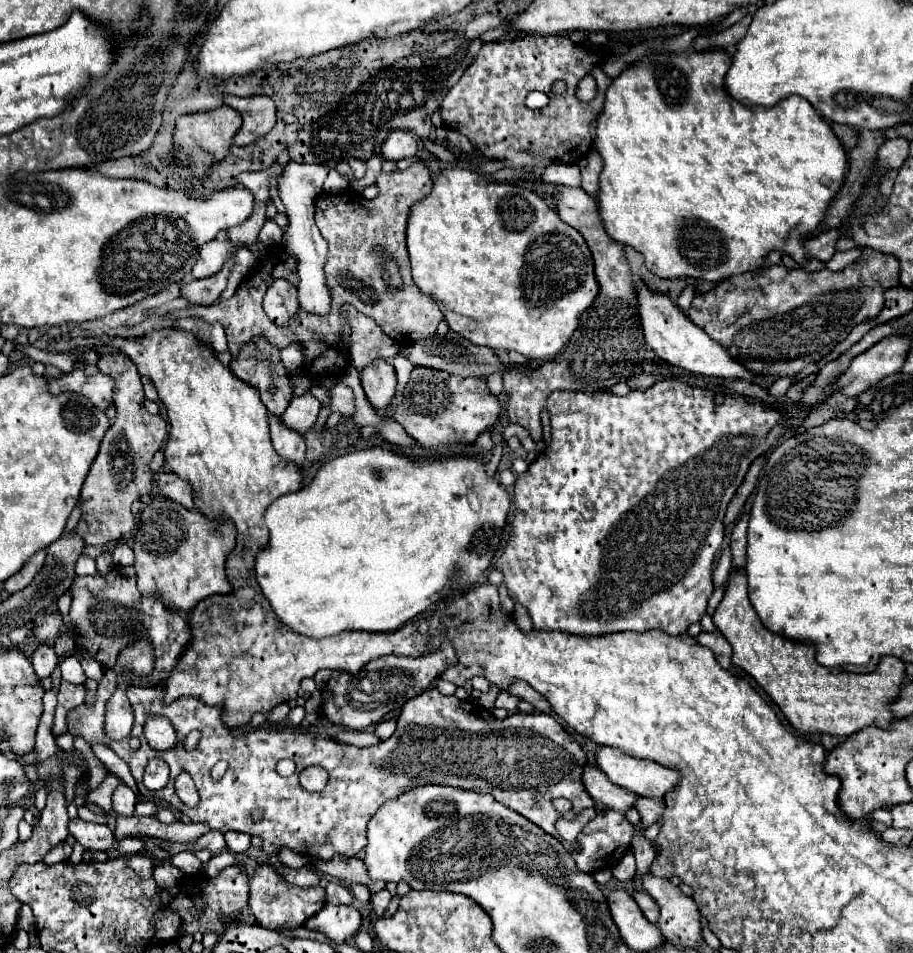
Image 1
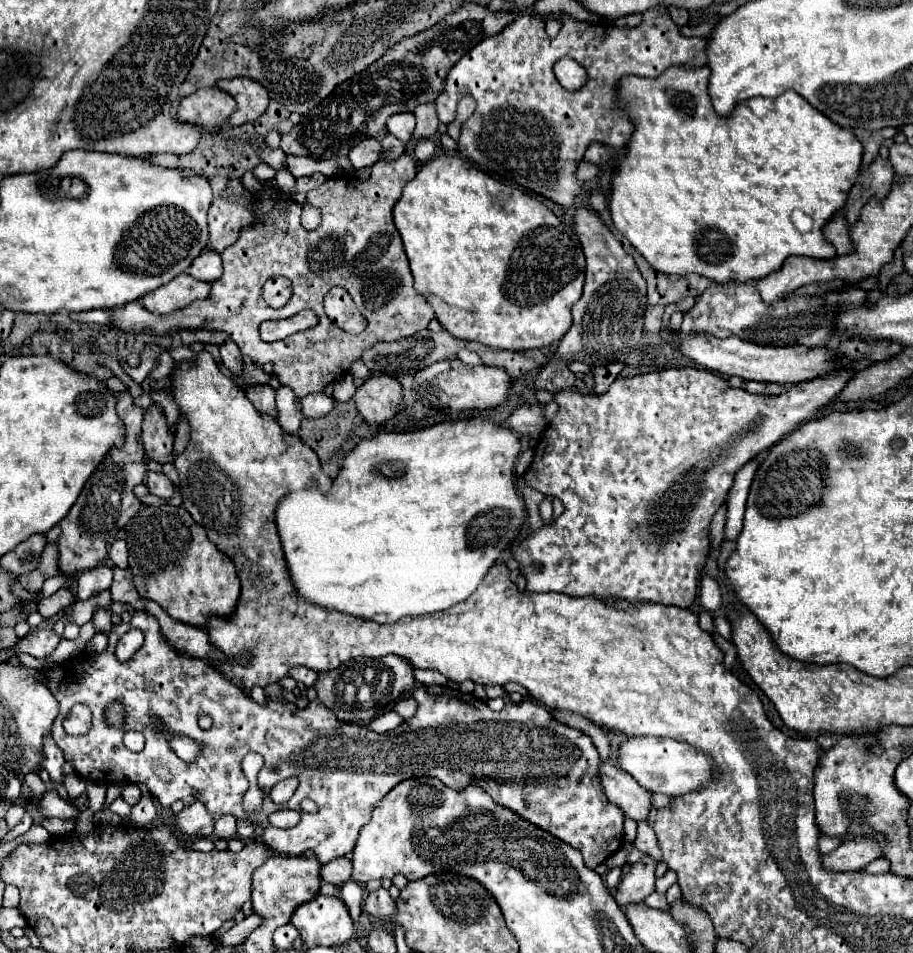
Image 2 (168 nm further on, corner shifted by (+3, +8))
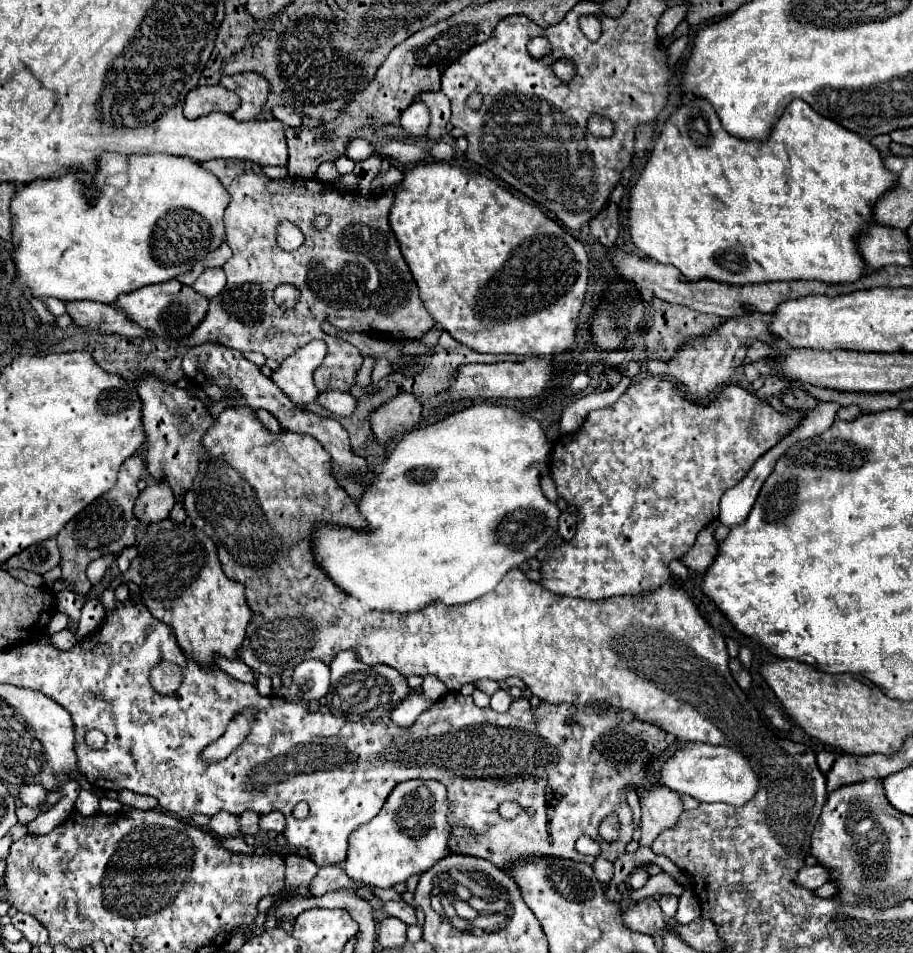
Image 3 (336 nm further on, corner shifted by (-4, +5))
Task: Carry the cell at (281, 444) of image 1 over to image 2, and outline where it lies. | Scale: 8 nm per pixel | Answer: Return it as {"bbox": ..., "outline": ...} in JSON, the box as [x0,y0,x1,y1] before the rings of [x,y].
{"bbox":[275,384,303,434],"outline":[[[285,384],[275,390],[275,400],[277,400],[277,408],[279,408],[279,418],[277,418],[279,426],[289,434],[297,434],[299,424],[303,420],[301,400]]]}

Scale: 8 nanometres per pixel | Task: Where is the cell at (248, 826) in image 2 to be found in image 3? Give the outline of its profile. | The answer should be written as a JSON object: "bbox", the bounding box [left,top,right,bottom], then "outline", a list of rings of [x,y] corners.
{"bbox":[260,811,284,833],"outline":[[[272,811],[272,813],[266,813],[260,817],[260,829],[262,831],[276,831],[276,833],[282,833],[284,831],[284,815],[280,811]]]}

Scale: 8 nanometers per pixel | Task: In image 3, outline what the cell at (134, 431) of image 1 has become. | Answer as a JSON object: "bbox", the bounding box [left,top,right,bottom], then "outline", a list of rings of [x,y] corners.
{"bbox":[56,455,146,595],"outline":[[[132,455],[128,457],[118,473],[116,485],[98,497],[92,505],[88,505],[82,513],[78,513],[72,521],[66,523],[66,527],[56,535],[60,555],[62,555],[62,579],[70,581],[76,585],[76,593],[80,595],[90,595],[92,583],[86,577],[86,567],[110,553],[120,553],[122,549],[134,545],[134,535],[138,527],[138,517],[134,515],[134,505],[140,495],[136,483],[146,477],[146,465],[142,455]]]}

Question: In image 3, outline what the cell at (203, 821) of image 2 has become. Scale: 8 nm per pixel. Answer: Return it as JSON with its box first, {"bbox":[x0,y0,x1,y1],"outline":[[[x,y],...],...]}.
{"bbox":[208,813,238,837],"outline":[[[216,813],[208,821],[208,831],[212,831],[216,837],[236,837],[238,835],[238,817],[232,817],[230,813]]]}

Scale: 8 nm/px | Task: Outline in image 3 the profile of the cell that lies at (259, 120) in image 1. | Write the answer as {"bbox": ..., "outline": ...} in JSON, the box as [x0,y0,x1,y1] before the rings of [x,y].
{"bbox":[220,73,270,121],"outline":[[[240,73],[232,77],[222,77],[220,85],[234,91],[242,101],[240,107],[232,113],[236,121],[254,121],[260,115],[262,107],[266,105],[270,93],[268,81],[264,81],[264,77],[260,77],[258,73]]]}

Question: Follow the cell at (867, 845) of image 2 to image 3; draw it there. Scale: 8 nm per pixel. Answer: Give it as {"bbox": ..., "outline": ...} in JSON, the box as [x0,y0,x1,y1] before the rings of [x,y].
{"bbox":[800,865,832,889],"outline":[[[814,865],[814,867],[806,867],[800,871],[800,885],[808,887],[808,889],[818,889],[822,887],[824,883],[828,883],[832,879],[832,871],[824,865]]]}

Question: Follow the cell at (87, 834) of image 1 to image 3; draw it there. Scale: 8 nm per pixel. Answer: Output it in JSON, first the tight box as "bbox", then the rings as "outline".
{"bbox":[18,785,48,809],"outline":[[[24,785],[18,793],[20,801],[32,809],[40,809],[42,803],[46,801],[46,795],[48,795],[48,791],[42,785]]]}

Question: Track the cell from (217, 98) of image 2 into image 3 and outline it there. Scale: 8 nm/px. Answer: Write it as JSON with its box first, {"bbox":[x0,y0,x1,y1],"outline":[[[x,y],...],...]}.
{"bbox":[184,85,240,119],"outline":[[[222,85],[212,87],[196,87],[186,95],[184,103],[184,117],[186,119],[198,119],[202,115],[208,115],[212,111],[222,113],[234,113],[240,105],[240,99],[236,93],[224,89]]]}

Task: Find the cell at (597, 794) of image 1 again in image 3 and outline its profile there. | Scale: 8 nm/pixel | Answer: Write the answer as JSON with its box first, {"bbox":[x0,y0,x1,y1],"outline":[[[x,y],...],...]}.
{"bbox":[638,785,682,845],"outline":[[[652,785],[638,789],[640,795],[640,807],[642,807],[642,819],[640,819],[640,845],[652,845],[652,841],[658,837],[660,829],[668,829],[676,825],[682,809],[680,795],[672,793],[670,789]]]}

